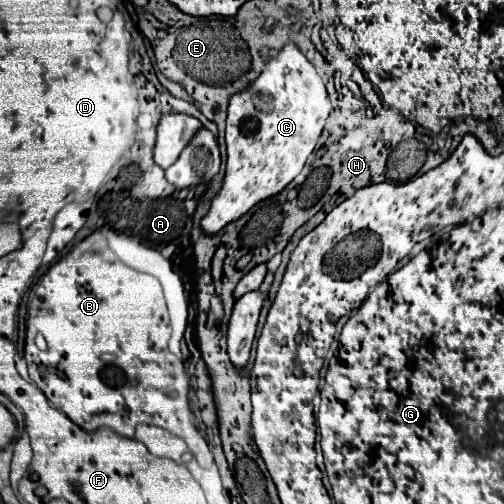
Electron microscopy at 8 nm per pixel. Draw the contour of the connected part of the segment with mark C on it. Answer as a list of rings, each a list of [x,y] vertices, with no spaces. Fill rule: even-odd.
[[[286,44],[280,54],[264,66],[260,78],[252,82],[252,94],[248,88],[230,98],[226,176],[220,192],[212,200],[210,212],[202,218],[204,232],[222,232],[228,222],[238,220],[254,204],[280,194],[300,174],[306,158],[316,148],[328,114],[330,102],[316,68],[296,44]]]

